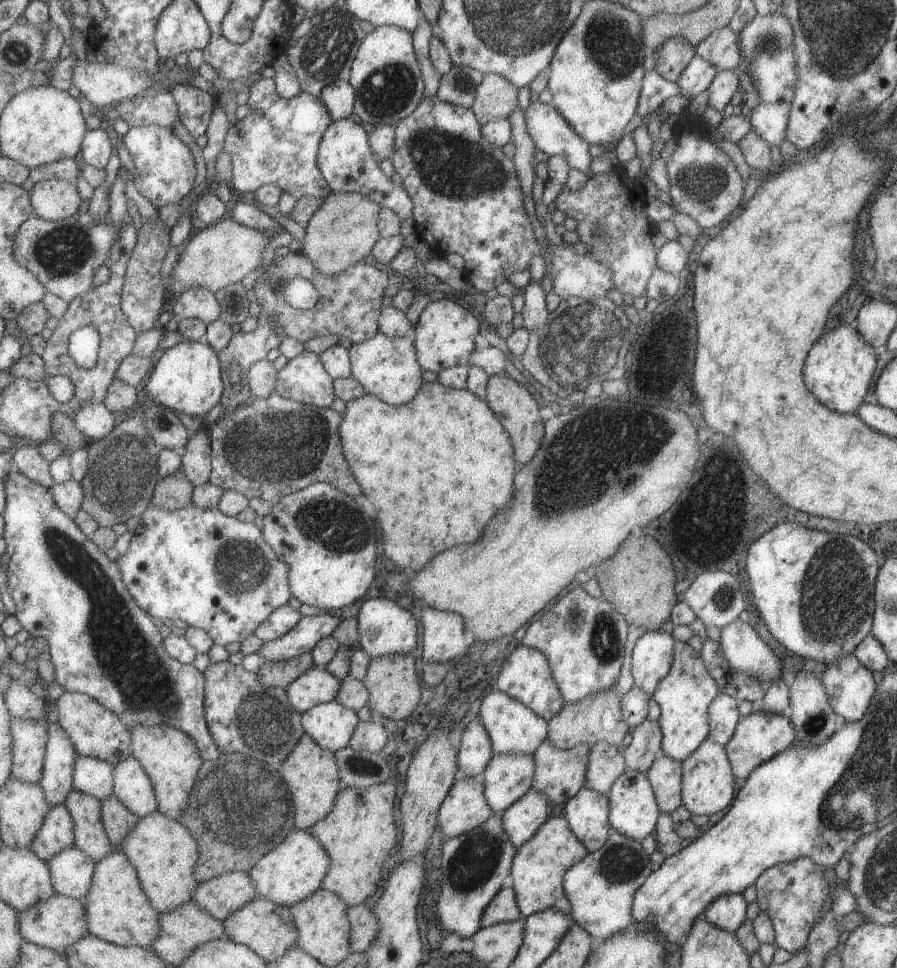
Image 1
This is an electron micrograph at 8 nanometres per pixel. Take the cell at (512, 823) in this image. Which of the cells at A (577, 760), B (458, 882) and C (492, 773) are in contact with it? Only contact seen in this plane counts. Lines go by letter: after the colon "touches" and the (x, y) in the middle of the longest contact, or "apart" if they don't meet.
A: touches (543, 795)
B: touches (504, 832)
C: touches (515, 801)

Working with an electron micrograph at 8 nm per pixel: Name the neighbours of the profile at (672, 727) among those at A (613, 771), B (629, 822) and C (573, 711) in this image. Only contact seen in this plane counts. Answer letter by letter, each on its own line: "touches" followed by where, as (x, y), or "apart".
A: apart
B: apart
C: apart

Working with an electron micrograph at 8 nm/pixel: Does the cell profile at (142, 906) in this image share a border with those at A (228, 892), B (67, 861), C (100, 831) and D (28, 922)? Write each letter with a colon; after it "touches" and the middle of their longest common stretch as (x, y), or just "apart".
A: apart
B: touches (92, 882)
C: touches (107, 855)
D: touches (87, 918)

